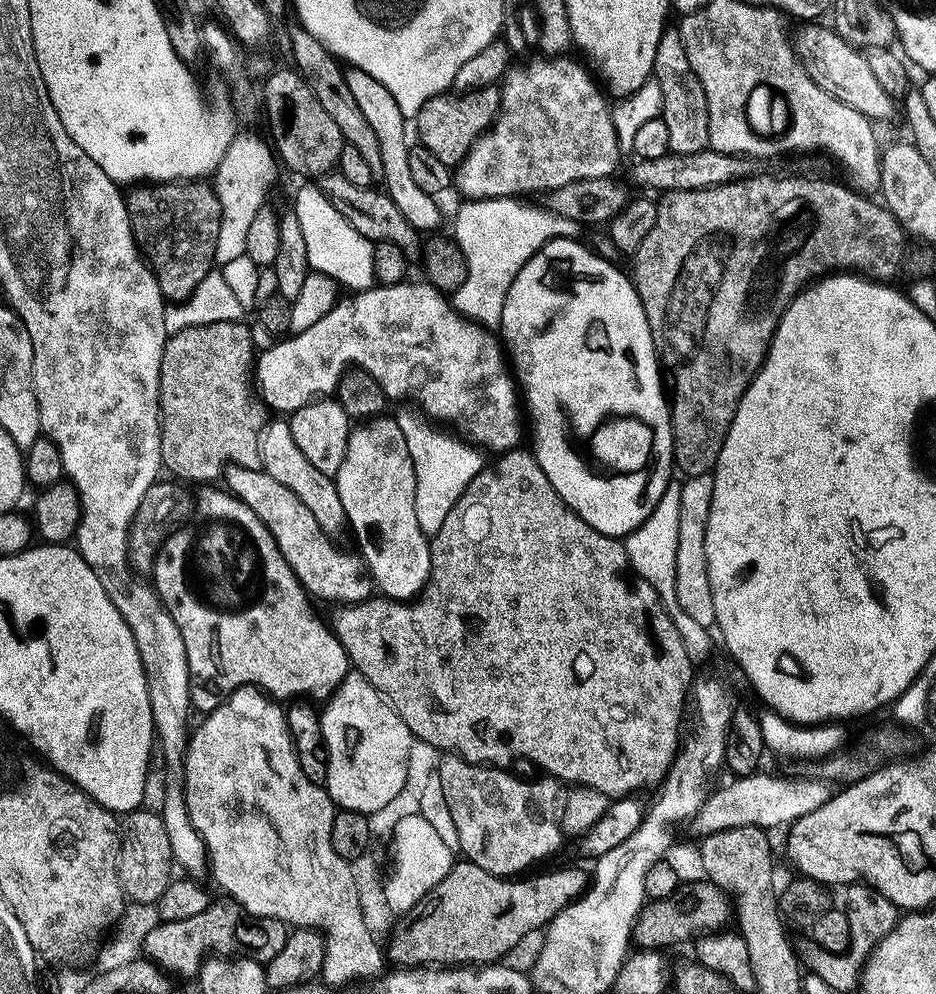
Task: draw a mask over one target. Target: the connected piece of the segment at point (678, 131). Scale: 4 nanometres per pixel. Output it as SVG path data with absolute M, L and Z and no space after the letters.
M665 31L662 42L658 42L658 56L654 58L654 82L662 90L662 119L669 131L671 155L689 156L709 151L712 143L710 106L698 74L694 74L694 66L690 66L690 54L686 54L679 31Z

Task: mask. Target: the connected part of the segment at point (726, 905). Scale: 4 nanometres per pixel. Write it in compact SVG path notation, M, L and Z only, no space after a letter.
M709 882L696 884L679 899L657 900L644 908L636 922L634 940L644 950L669 950L675 944L695 941L705 934L723 933L734 920L733 899L718 886Z

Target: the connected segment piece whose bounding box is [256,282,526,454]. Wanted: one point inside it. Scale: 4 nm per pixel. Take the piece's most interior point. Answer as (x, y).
(409, 337)

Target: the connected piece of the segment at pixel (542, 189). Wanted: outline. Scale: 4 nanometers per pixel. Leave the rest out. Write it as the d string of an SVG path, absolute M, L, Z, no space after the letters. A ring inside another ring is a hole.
M536 58L525 68L509 67L502 80L500 115L455 169L454 184L457 189L460 187L462 197L469 201L524 198L527 192L545 194L571 183L617 175L622 153L612 121L613 109L604 101L601 85L592 81L586 69L568 59L572 58Z

